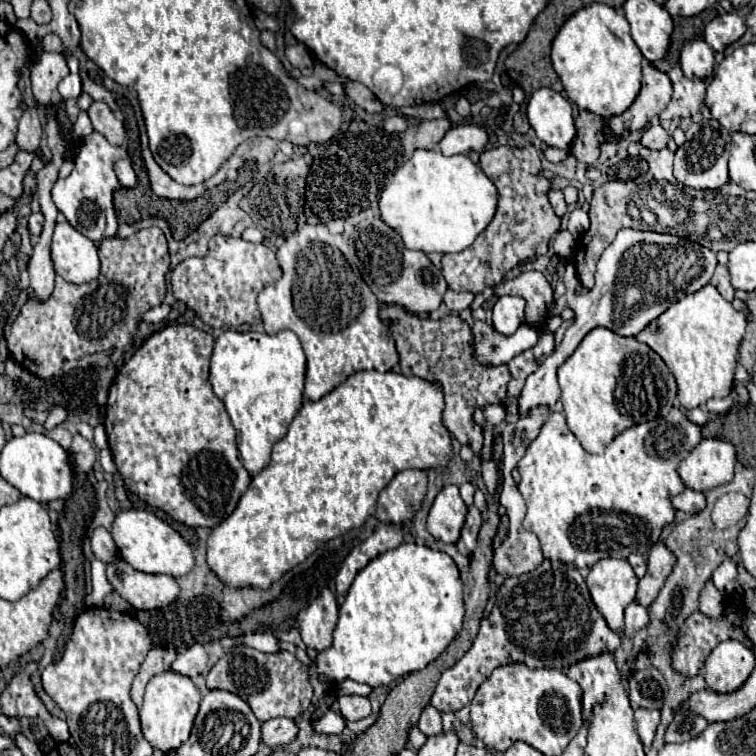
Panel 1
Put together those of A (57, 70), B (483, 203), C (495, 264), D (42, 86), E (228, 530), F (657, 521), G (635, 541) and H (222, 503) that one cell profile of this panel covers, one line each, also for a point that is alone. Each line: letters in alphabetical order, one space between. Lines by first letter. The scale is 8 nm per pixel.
A D
B
C
E
F G
H

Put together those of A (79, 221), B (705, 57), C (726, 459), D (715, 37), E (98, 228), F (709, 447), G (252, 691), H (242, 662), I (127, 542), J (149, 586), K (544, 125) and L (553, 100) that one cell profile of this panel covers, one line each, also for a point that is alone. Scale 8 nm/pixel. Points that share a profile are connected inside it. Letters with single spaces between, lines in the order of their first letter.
A E
B
C F
D
G H
I
J
K L

